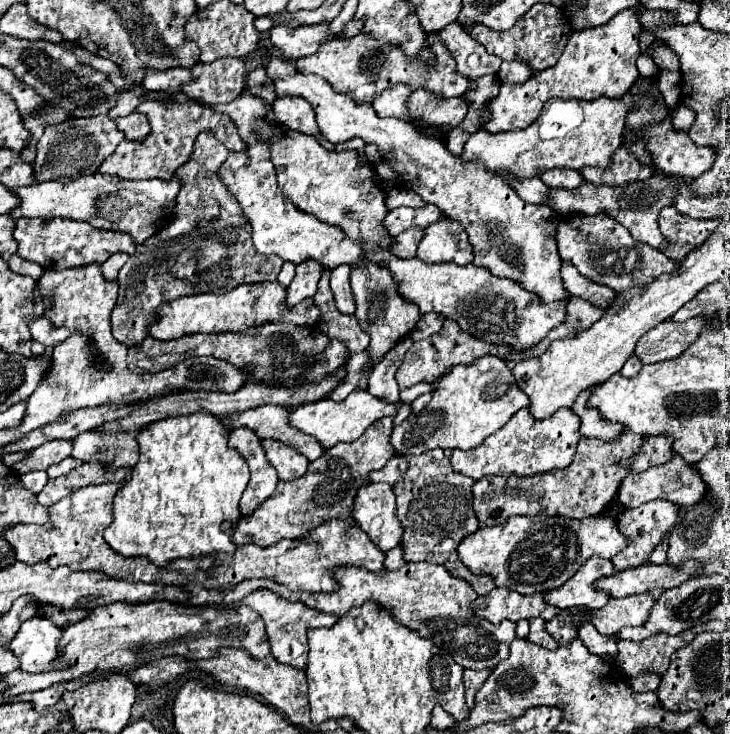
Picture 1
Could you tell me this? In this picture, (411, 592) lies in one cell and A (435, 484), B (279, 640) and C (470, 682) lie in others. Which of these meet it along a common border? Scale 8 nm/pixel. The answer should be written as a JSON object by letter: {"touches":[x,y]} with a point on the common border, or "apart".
{"A":{"touches":[449,573]},"B":{"touches":[287,600]},"C":{"touches":[478,669]}}

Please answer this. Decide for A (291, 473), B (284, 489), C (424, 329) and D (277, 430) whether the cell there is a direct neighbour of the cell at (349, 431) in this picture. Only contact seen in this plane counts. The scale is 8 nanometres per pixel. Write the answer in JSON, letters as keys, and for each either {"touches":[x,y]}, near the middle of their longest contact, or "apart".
{"A":"apart","B":{"touches":[360,436]},"C":"apart","D":{"touches":[303,431]}}

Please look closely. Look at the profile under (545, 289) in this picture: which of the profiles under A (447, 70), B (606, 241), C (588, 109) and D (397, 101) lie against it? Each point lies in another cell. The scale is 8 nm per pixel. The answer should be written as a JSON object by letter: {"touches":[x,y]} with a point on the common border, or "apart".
{"A":{"touches":[330,85]},"B":{"touches":[556,239]},"C":{"touches":[486,169]},"D":{"touches":[405,122]}}

